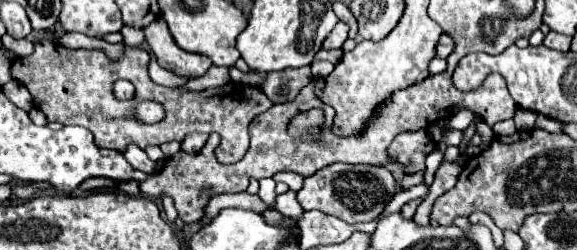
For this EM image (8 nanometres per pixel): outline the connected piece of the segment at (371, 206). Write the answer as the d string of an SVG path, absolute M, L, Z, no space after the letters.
M334 163L330 167L324 167L322 171L310 175L304 179L304 187L298 191L296 199L304 211L318 209L326 215L334 215L348 225L354 223L366 223L378 219L378 215L384 211L388 201L398 191L398 183L394 181L392 173L384 167L374 165L348 165L348 163Z

